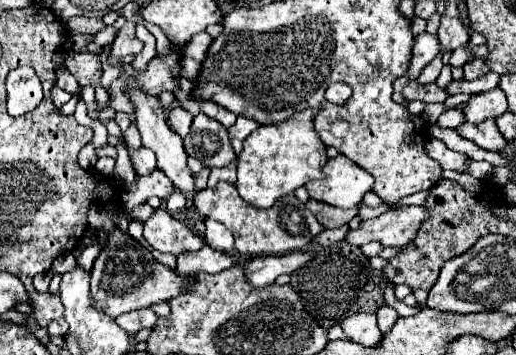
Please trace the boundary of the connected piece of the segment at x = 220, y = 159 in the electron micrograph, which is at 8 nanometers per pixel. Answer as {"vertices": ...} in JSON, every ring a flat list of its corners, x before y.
{"vertices":[[203,113,193,119,191,131,183,139,183,145,187,155,199,159,205,167,227,167,235,159,227,129]]}

